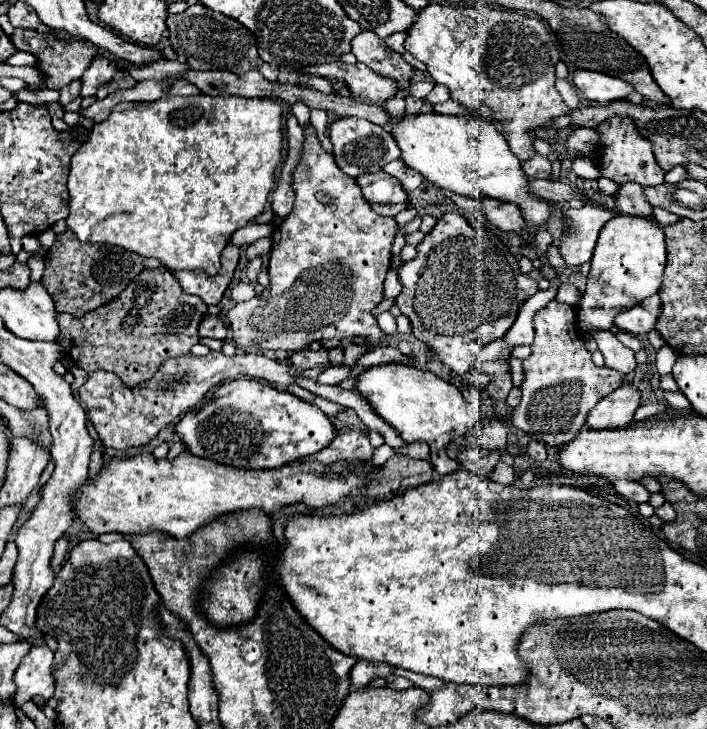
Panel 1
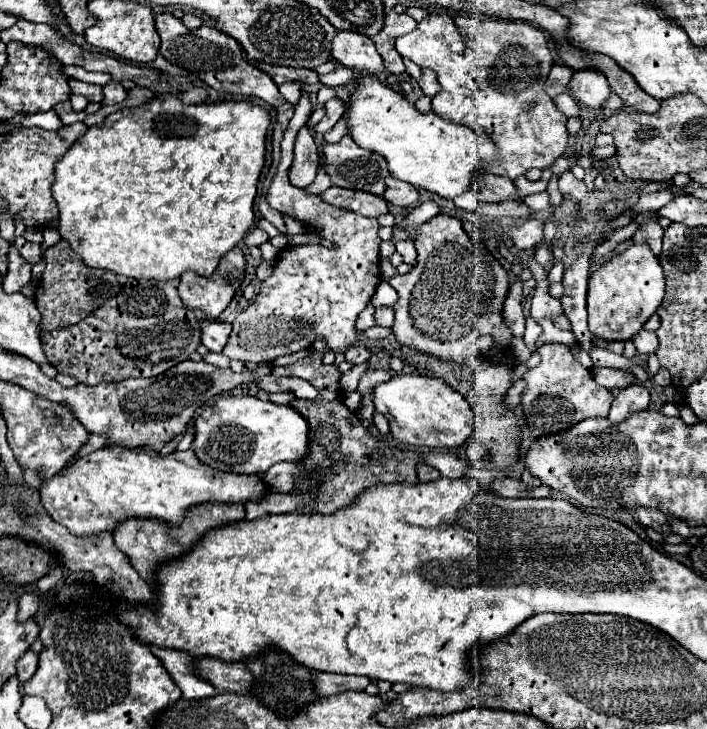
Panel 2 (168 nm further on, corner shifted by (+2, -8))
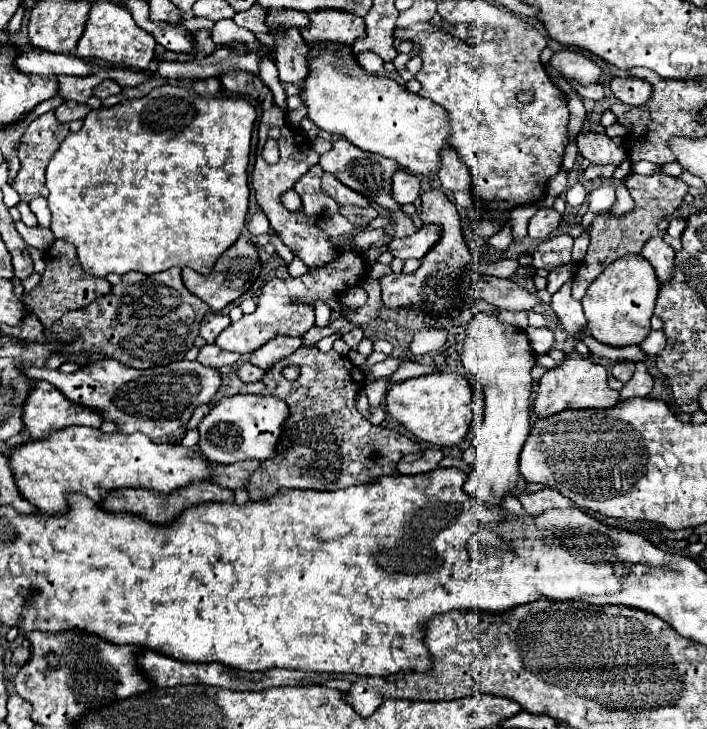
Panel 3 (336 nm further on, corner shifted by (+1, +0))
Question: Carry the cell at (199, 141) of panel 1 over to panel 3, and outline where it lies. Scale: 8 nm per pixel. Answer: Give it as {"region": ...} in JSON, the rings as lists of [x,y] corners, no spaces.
{"region":[[[163,85],[155,87],[149,95],[141,99],[127,99],[109,109],[101,107],[91,111],[85,117],[83,127],[77,133],[65,137],[57,153],[51,157],[47,165],[47,189],[49,189],[49,209],[51,209],[51,231],[57,239],[69,241],[77,247],[77,257],[83,269],[95,277],[107,277],[109,273],[125,275],[129,271],[141,271],[145,275],[161,273],[171,267],[191,267],[203,275],[211,273],[215,261],[223,255],[223,251],[241,235],[241,229],[247,223],[249,211],[249,153],[251,153],[251,137],[257,121],[257,109],[247,99],[235,97],[199,97],[189,93],[183,87]]]}

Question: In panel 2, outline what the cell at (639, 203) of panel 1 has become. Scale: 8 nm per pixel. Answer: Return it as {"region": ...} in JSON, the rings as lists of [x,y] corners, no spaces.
{"region":[[[650,219],[648,223],[642,225],[642,229],[634,233],[634,243],[646,243],[652,249],[652,253],[658,257],[658,253],[662,251],[662,233],[664,229],[658,225],[658,221]]]}

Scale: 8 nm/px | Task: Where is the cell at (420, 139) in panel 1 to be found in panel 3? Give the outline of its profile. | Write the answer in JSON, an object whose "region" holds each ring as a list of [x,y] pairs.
{"region":[[[319,43],[309,45],[309,75],[303,81],[303,101],[309,109],[307,117],[315,121],[315,125],[331,135],[345,137],[353,145],[357,145],[363,151],[371,151],[377,155],[383,155],[387,159],[393,159],[401,169],[429,177],[437,175],[441,169],[441,151],[449,145],[447,137],[451,135],[451,123],[449,113],[441,107],[431,103],[429,99],[423,99],[415,93],[409,93],[405,87],[401,87],[397,81],[371,75],[367,73],[351,55],[351,47],[343,47],[339,43]]]}

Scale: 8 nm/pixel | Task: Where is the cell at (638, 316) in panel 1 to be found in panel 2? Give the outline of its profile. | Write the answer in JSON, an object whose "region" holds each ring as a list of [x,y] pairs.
{"region":[[[642,329],[632,341],[634,341],[636,351],[640,355],[652,355],[652,353],[658,351],[658,337],[656,337],[656,333],[650,333],[650,331]]]}

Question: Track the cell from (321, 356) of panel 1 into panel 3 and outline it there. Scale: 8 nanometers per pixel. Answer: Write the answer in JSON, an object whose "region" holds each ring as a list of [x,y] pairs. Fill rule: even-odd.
{"region":[[[315,345],[313,347],[299,347],[295,353],[283,357],[277,361],[261,379],[265,383],[265,395],[275,395],[283,399],[289,409],[291,417],[287,421],[287,429],[283,431],[283,441],[279,445],[279,453],[263,461],[263,465],[249,477],[249,495],[253,501],[265,501],[269,495],[273,495],[279,487],[285,489],[315,489],[315,491],[337,491],[343,487],[359,485],[359,483],[371,483],[383,475],[395,475],[397,463],[403,455],[419,451],[419,443],[381,425],[371,425],[355,407],[355,397],[361,391],[365,383],[365,375],[359,367],[351,363],[351,359],[329,351],[321,353]],[[289,365],[297,365],[301,369],[301,375],[297,381],[287,381],[283,377],[283,369]]]}

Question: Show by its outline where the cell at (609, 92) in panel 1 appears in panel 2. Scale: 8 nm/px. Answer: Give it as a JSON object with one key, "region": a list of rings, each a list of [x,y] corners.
{"region":[[[594,69],[574,71],[570,85],[568,85],[568,91],[578,103],[582,103],[586,107],[602,107],[602,103],[612,93],[606,77]]]}

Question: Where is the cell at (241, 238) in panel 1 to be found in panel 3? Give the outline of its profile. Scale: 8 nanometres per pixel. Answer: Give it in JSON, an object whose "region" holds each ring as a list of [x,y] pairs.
{"region":[[[257,211],[251,219],[249,219],[249,223],[247,223],[247,229],[249,229],[249,233],[251,235],[261,235],[261,233],[267,233],[271,227],[269,227],[269,219],[261,213],[261,211]]]}

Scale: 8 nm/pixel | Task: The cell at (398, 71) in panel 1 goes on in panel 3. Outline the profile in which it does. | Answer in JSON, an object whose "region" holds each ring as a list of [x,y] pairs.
{"region":[[[319,11],[311,13],[311,29],[303,29],[303,39],[309,43],[341,43],[353,47],[353,43],[365,37],[365,23],[347,11]]]}

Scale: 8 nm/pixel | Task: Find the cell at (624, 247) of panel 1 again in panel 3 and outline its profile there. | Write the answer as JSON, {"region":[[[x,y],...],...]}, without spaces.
{"region":[[[623,255],[615,259],[589,285],[585,297],[581,299],[591,335],[605,345],[639,345],[639,341],[647,337],[647,331],[651,331],[649,319],[653,315],[657,293],[659,279],[653,265],[643,255]]]}

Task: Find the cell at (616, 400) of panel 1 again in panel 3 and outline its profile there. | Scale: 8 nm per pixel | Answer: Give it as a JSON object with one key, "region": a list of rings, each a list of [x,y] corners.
{"region":[[[639,361],[635,363],[635,375],[621,389],[621,401],[627,401],[631,397],[647,397],[651,389],[653,389],[653,377],[647,373],[647,365]]]}

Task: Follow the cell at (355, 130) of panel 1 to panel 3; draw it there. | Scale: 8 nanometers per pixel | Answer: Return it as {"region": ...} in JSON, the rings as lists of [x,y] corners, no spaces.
{"region":[[[341,137],[341,139],[333,141],[331,151],[327,151],[327,153],[321,155],[319,165],[323,167],[323,171],[327,171],[327,173],[331,173],[335,179],[339,179],[343,185],[347,185],[347,187],[351,187],[353,191],[361,193],[363,197],[371,199],[371,203],[375,201],[375,203],[379,203],[381,207],[385,207],[387,211],[395,211],[395,209],[399,207],[399,205],[393,201],[393,197],[391,197],[391,175],[393,175],[393,171],[397,169],[397,167],[395,167],[395,161],[387,161],[387,159],[381,157],[381,155],[367,153],[367,151],[355,147],[353,143],[345,141],[345,139]]]}

